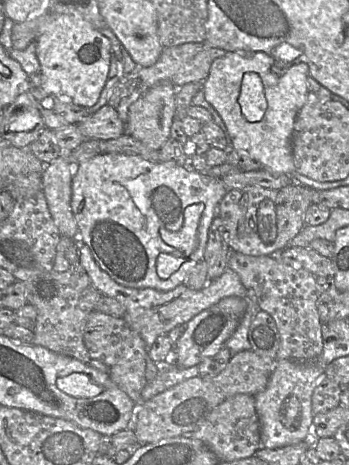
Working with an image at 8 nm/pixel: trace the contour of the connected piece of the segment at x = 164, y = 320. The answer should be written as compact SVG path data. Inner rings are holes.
M79 242L79 262L95 288L102 295L115 298L124 306L125 314L123 319L131 329L142 337L146 343L147 350L153 345L158 336L168 335L174 327L187 324L200 312L217 304L221 299L231 296L247 299L247 309L239 325L226 341L225 346L230 349L232 355L240 351L251 350L248 331L253 317L261 309L258 307L255 298L249 294L249 291L241 282L240 277L229 266L220 277L210 280L201 290L192 290L185 284L181 284L170 291L159 291L152 288L130 288L118 284L98 266L90 249L82 242Z

